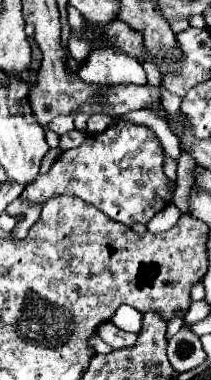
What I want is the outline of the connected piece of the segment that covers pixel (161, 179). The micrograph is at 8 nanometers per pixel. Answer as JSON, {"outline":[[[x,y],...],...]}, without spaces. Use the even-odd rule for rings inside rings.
{"outline":[[[116,123],[102,133],[88,135],[88,139],[70,151],[64,151],[46,175],[38,175],[24,189],[24,197],[34,203],[44,203],[52,195],[74,195],[86,203],[92,203],[112,221],[134,225],[148,223],[158,211],[162,211],[176,191],[162,171],[162,147],[152,137],[148,127],[134,123]]]}

